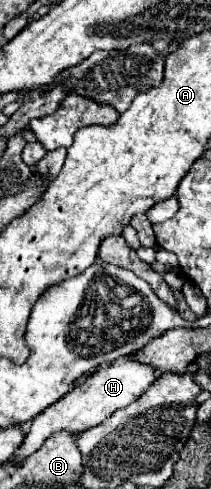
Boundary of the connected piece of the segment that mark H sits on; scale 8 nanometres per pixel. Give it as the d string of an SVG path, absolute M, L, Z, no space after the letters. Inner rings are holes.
M128 356L114 360L112 364L100 366L94 374L90 374L86 378L86 382L82 386L72 388L72 392L62 396L58 402L54 402L50 408L46 408L32 420L32 424L26 428L26 438L24 438L24 444L20 446L20 454L16 456L16 460L24 460L32 452L36 452L44 444L44 440L58 430L84 432L92 426L102 424L102 420L106 420L112 412L126 408L140 394L144 394L150 388L150 384L154 384L154 380L156 380L154 366L142 364Z

